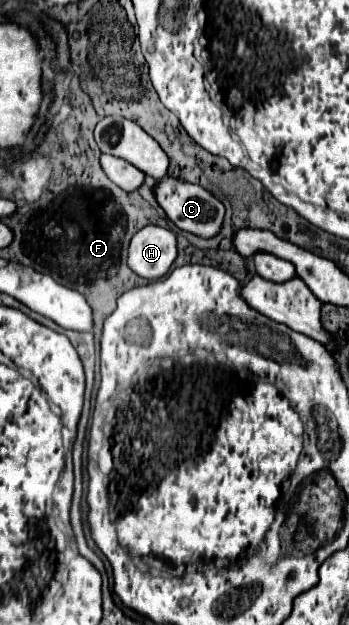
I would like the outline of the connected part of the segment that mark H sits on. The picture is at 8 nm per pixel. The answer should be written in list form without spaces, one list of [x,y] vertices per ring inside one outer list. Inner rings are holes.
[[[144,226],[128,248],[128,266],[146,280],[162,278],[176,258],[176,236],[162,226]]]

